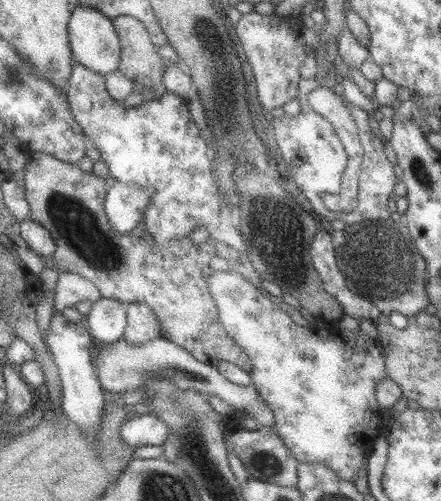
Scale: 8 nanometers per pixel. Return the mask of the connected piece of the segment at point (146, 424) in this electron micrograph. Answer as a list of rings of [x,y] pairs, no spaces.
[[[155,415],[133,416],[119,430],[131,446],[163,446],[169,440],[169,425]]]

